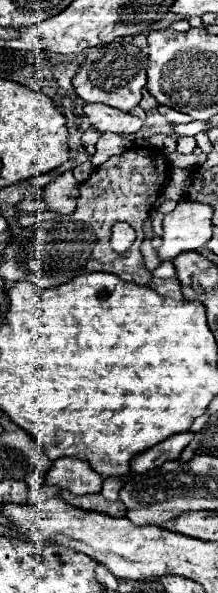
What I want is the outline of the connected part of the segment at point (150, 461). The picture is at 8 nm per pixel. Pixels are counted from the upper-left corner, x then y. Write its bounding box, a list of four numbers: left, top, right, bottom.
[131,432,193,474]

